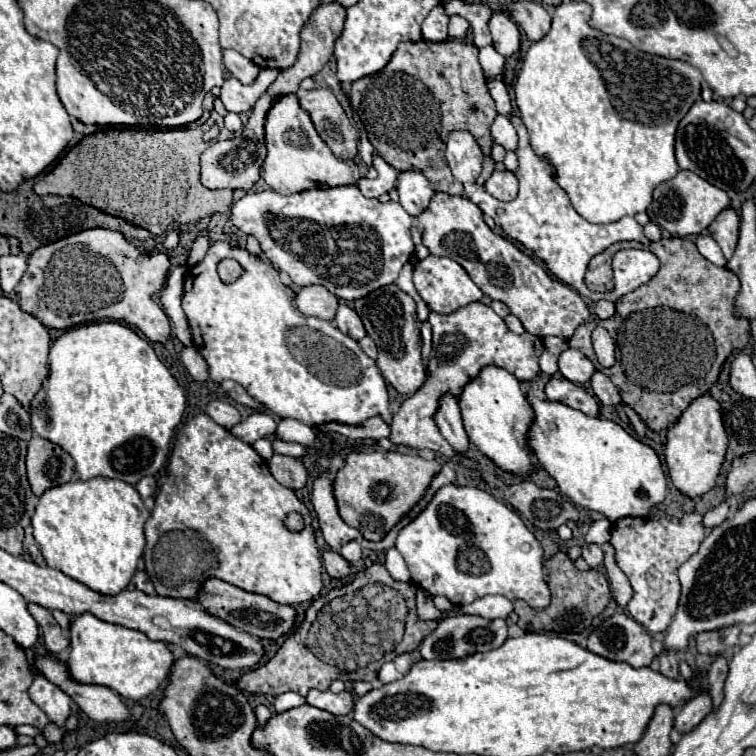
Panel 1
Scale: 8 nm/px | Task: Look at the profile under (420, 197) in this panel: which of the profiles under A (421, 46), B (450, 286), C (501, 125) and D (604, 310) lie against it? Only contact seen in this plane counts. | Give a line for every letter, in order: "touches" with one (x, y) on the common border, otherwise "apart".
A: touches (423, 173)
B: apart
C: apart
D: apart

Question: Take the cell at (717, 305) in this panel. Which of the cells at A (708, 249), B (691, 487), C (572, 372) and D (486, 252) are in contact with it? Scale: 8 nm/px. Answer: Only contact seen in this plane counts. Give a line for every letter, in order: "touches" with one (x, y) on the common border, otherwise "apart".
A: touches (705, 257)
B: touches (687, 407)
C: touches (585, 355)
D: touches (577, 327)

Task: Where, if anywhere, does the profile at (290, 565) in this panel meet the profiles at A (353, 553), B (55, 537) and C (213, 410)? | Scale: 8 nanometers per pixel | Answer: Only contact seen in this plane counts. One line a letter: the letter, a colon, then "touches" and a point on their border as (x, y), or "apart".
A: apart
B: touches (144, 533)
C: touches (215, 422)

